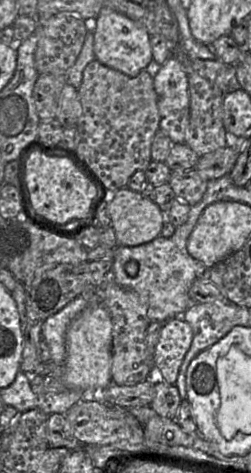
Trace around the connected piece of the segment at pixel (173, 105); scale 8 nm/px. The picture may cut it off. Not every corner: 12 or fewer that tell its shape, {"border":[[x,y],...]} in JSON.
{"border":[[170,56],[153,78],[159,129],[184,143],[190,98],[184,65]]}

